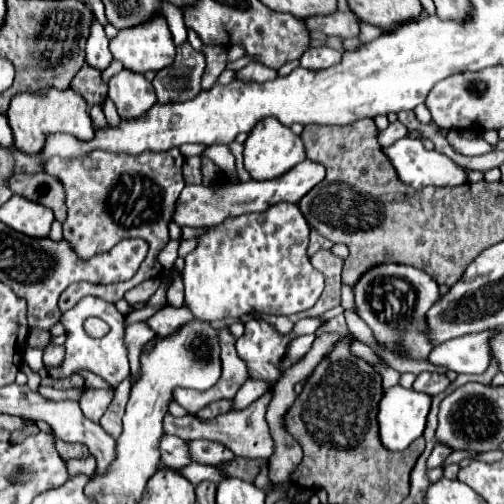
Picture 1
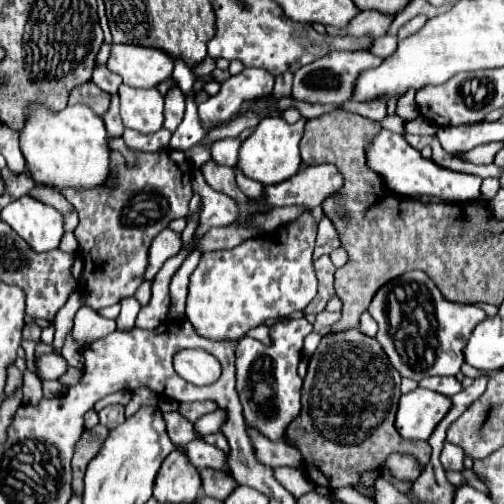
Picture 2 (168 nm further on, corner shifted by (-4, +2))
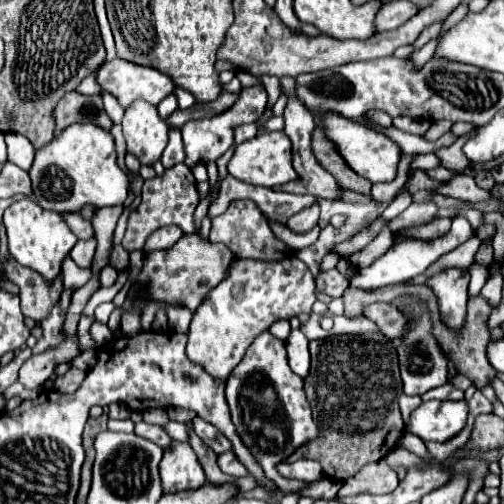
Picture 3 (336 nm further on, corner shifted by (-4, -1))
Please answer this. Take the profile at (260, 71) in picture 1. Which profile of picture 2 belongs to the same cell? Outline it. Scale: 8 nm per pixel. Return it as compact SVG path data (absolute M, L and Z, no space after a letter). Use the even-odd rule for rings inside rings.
M244 68L240 74L230 76L218 94L210 96L198 106L202 126L210 130L214 124L232 118L244 100L258 98L260 94L270 94L274 88L274 76L262 68Z

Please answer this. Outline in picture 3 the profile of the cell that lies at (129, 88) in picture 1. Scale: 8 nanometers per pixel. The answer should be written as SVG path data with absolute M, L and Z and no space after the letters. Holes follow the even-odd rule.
M146 101L132 103L122 119L128 153L142 165L154 165L168 141L168 125L160 119L154 105Z

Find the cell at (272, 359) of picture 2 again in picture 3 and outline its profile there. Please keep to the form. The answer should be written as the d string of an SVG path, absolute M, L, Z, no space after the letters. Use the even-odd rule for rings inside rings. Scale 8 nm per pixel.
M270 331L260 333L246 349L240 365L228 377L226 401L238 437L242 437L242 443L250 449L258 465L262 465L266 477L284 489L282 477L276 473L278 463L286 461L298 447L318 439L320 435L304 395L304 381L288 367L286 343L276 339Z

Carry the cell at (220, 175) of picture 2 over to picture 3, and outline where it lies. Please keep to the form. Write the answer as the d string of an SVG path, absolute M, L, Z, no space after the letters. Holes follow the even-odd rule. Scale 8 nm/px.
M240 199L234 201L222 215L212 219L212 229L210 229L210 243L224 243L226 247L232 249L234 257L242 259L258 259L258 261L282 261L290 253L278 237L274 237L268 221L260 213L258 205L252 199Z

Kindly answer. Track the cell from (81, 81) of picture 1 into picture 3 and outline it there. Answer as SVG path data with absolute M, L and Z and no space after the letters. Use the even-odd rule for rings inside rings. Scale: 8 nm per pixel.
M76 91L68 93L66 97L62 97L62 101L58 101L58 105L54 107L54 121L56 121L54 137L72 123L94 123L106 131L110 131L112 127L112 121L104 111L102 99L86 97Z

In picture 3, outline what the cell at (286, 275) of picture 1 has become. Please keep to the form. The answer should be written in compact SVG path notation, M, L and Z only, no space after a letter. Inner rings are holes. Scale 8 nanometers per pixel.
M286 257L278 263L270 261L254 261L254 259L236 259L230 265L230 275L224 279L216 289L210 291L208 299L196 309L190 331L188 331L188 345L186 345L186 355L192 363L204 367L204 371L220 381L226 381L232 373L232 369L242 361L248 345L254 341L256 335L266 331L274 321L280 319L290 319L298 313L310 313L312 303L316 301L314 295L314 277L310 269L296 257Z

